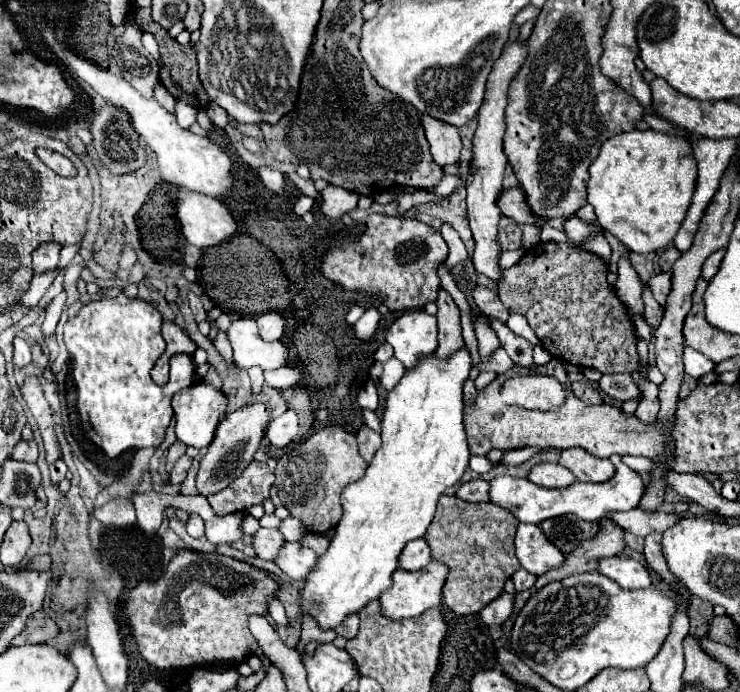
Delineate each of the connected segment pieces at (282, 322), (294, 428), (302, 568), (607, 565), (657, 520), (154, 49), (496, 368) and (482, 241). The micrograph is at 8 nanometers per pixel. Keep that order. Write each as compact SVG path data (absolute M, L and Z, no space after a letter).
M264 312L256 318L256 324L258 324L258 330L260 330L260 336L264 340L280 340L282 334L284 334L284 328L286 328L286 316L282 312Z
M288 408L282 416L274 418L270 424L268 424L268 432L266 432L266 438L272 442L272 446L276 448L284 448L288 446L294 436L298 434L298 424L300 424L300 418L298 414Z
M286 542L276 558L276 564L292 578L292 580L306 580L308 572L316 566L316 552L302 544Z
M612 556L612 558L600 560L598 570L604 576L618 582L622 588L628 588L628 590L640 590L640 588L650 588L652 586L650 572L646 570L644 564L640 564L634 558Z
M628 510L628 512L616 512L610 516L620 528L626 532L632 532L636 536L648 536L652 532L664 534L676 520L682 520L678 514L666 514L666 512L644 512L644 510Z
M143 32L141 41L144 48L146 48L149 54L157 61L158 68L160 69L162 67L162 59L160 58L158 43L154 36L150 33Z
M498 350L488 364L480 364L478 368L480 368L480 372L482 372L482 370L492 370L492 372L504 374L504 372L508 372L512 366L514 366L514 362L504 354L504 350Z
M526 42L524 44L510 44L504 48L500 60L496 60L494 70L488 76L486 96L484 96L484 104L482 104L480 116L478 116L478 130L474 134L474 158L472 158L470 174L466 180L468 220L470 220L470 230L474 234L474 240L476 240L476 250L474 250L472 262L474 262L476 272L482 272L484 276L488 276L494 282L498 282L502 276L502 268L500 268L502 244L498 242L498 220L502 214L500 214L500 208L496 206L496 200L498 200L500 192L504 190L502 178L504 178L504 168L508 164L506 154L502 150L502 136L506 130L504 108L508 104L506 92L508 92L508 84L512 82L512 78L520 70L520 64L524 62L524 58L526 58Z

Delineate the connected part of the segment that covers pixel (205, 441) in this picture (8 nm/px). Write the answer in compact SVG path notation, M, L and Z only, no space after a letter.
M198 380L192 386L176 392L176 396L172 398L172 410L174 410L174 418L176 418L178 440L184 442L186 446L194 446L200 450L212 442L220 420L226 416L228 396L220 388L214 388L210 382Z

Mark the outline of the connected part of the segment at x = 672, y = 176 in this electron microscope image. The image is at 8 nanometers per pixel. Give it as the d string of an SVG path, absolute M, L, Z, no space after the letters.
M652 128L616 134L602 144L600 154L590 164L588 172L590 172L588 202L594 206L598 222L604 230L612 232L628 250L640 254L656 252L672 244L690 206L690 198L696 186L696 172L698 172L696 158L692 156L692 146L686 138L656 132Z

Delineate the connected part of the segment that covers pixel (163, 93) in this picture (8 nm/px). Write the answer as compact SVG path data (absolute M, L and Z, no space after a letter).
M156 84L156 88L154 88L154 100L160 106L164 106L168 112L174 112L174 98L172 98L172 94L162 84Z

